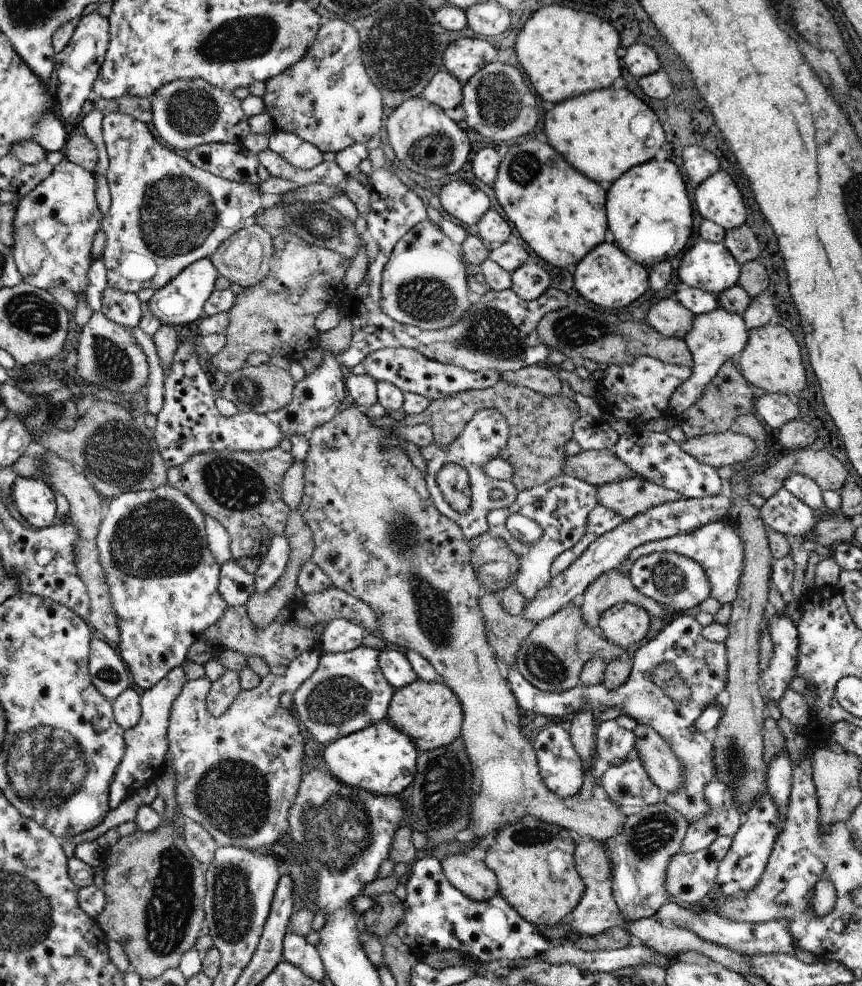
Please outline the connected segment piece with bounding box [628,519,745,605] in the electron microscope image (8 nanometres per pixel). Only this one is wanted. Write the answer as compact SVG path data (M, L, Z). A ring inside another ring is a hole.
M731 519L711 522L701 526L690 534L674 535L670 538L644 543L630 551L630 562L638 560L640 556L652 554L656 551L668 551L681 554L695 560L704 568L708 582L710 582L710 597L716 598L720 604L732 602L737 596L740 575L744 570L744 541L736 534L734 522Z

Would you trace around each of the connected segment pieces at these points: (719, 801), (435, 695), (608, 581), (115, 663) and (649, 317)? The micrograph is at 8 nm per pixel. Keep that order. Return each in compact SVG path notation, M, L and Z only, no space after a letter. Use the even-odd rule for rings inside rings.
M718 779L708 782L704 788L704 798L710 806L710 812L689 824L680 848L682 853L708 848L722 835L733 837L742 824L742 808L738 802L734 802L734 794L726 784Z
M416 679L410 686L403 689L395 689L392 695L388 712L390 724L404 732L417 749L422 752L436 750L442 746L452 744L458 736L461 736L463 710L456 694L440 681L424 682Z
M616 568L598 576L583 592L579 600L584 622L589 627L598 626L601 614L618 603L632 603L644 608L650 616L658 616L665 623L671 619L673 612L652 598L642 594L630 580L629 575Z
M91 641L89 671L92 684L112 702L130 687L130 674L122 659L108 642Z
M667 297L650 306L646 311L645 321L668 338L684 339L688 330L692 328L694 318L696 315L684 308L681 302Z

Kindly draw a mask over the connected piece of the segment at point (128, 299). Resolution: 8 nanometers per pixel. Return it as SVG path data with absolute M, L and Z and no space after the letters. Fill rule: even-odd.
M107 286L102 293L101 302L101 311L112 319L112 322L117 322L128 329L139 326L142 306L136 293Z

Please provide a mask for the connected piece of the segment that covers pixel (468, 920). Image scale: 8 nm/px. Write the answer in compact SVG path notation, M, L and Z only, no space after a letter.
M426 856L413 862L408 867L410 875L404 881L407 892L402 902L404 918L394 930L418 959L435 951L458 950L467 959L484 964L502 959L517 961L536 958L556 944L534 924L522 918L502 895L496 894L494 898L478 902L462 894L448 882L440 857Z

